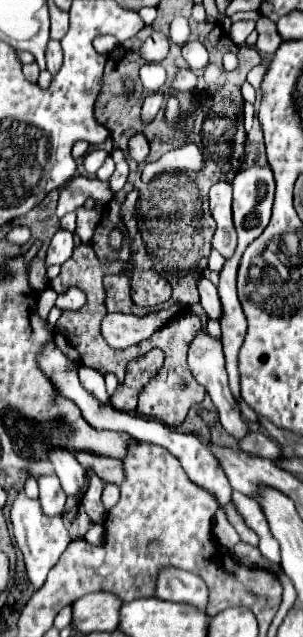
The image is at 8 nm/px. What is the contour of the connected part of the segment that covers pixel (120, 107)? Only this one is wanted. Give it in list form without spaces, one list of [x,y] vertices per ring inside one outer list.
[[[135,36],[133,40],[127,40],[125,44],[119,44],[107,58],[105,64],[105,72],[103,72],[103,84],[101,84],[101,92],[97,96],[95,102],[95,118],[111,132],[111,140],[113,140],[113,148],[121,148],[123,152],[127,152],[127,140],[139,132],[139,104],[143,104],[143,98],[149,96],[149,92],[137,82],[137,88],[133,92],[131,98],[123,98],[123,80],[127,76],[131,78],[139,78],[139,68],[143,66],[143,60],[139,58],[139,38]]]

